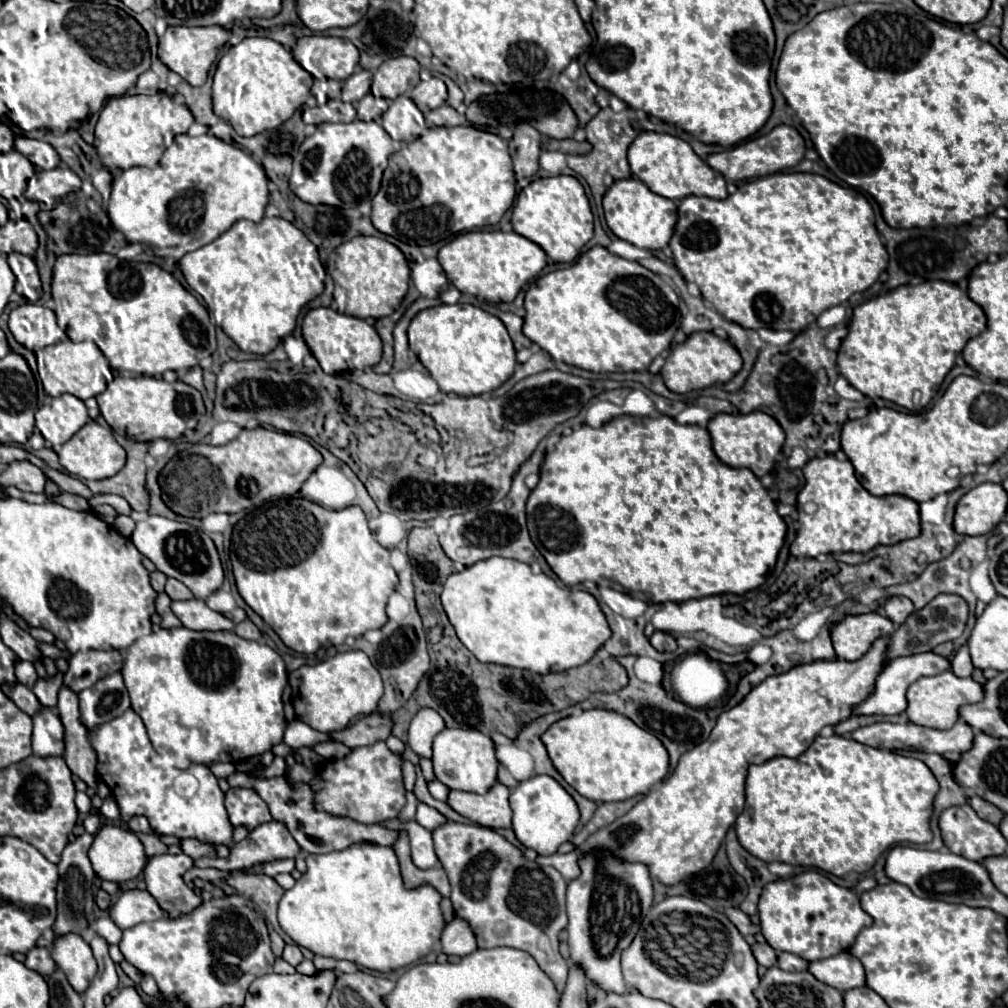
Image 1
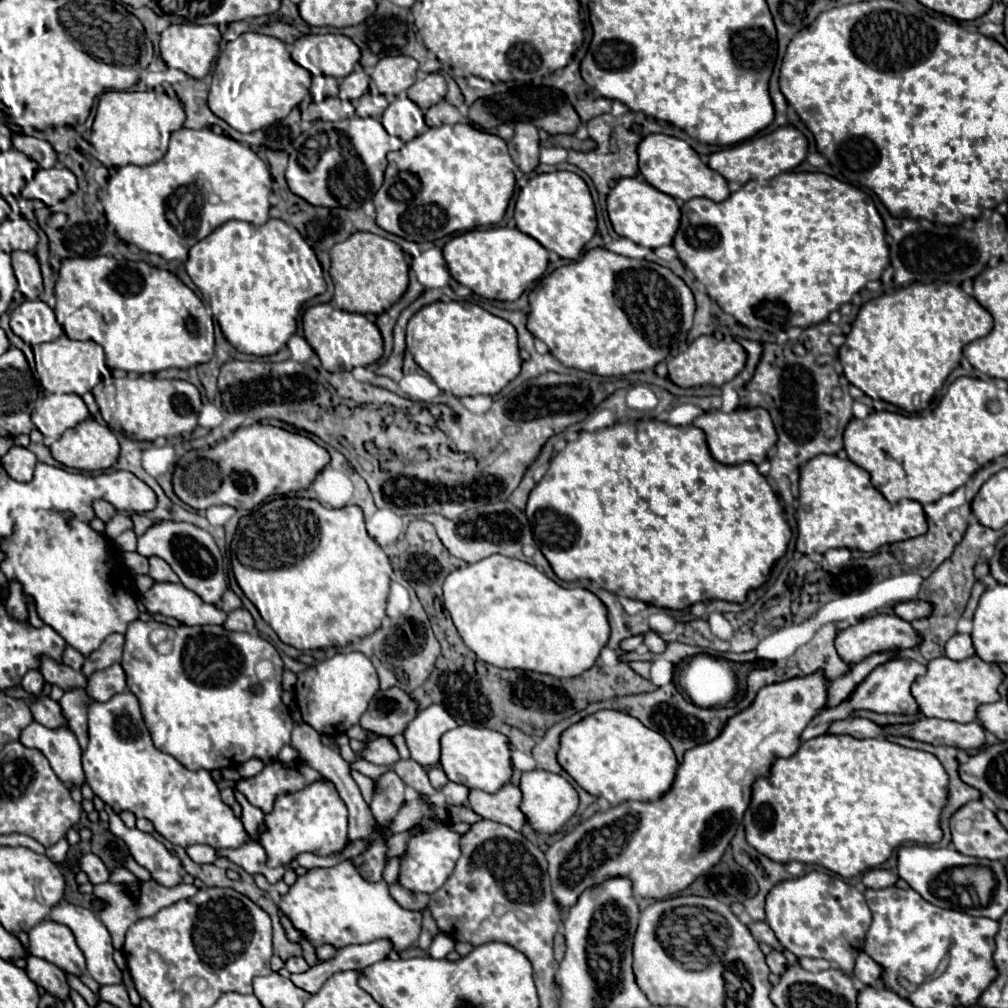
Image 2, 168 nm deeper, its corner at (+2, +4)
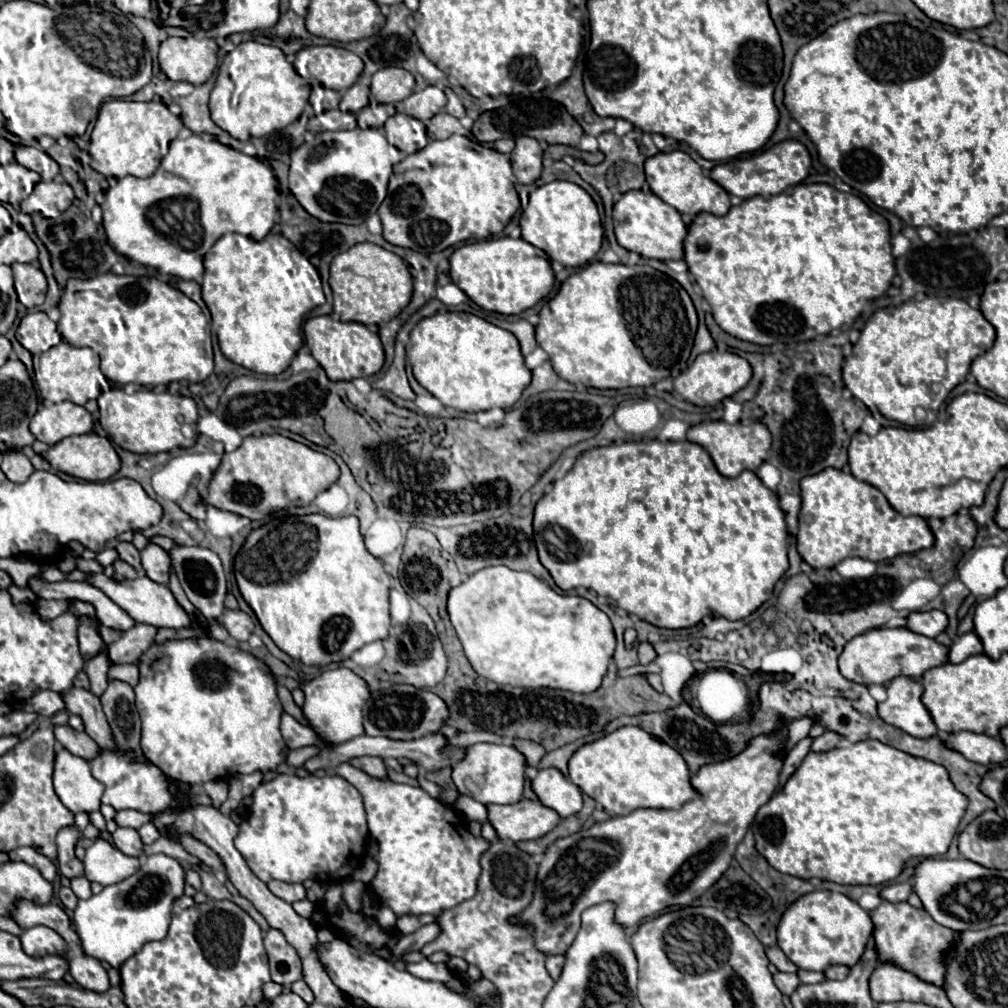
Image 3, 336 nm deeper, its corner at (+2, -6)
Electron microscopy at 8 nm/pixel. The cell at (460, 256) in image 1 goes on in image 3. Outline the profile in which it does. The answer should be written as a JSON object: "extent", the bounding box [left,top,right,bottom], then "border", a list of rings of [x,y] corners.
{"extent":[450,237,554,315],"border":[[[494,237],[458,247],[450,257],[450,277],[476,305],[502,315],[534,307],[554,287],[554,271],[548,255],[528,241],[512,237]]]}

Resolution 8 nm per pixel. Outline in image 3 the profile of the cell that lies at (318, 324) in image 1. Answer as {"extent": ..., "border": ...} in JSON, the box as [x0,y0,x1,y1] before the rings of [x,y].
{"extent":[304,315,384,381],"border":[[[330,315],[312,317],[304,325],[304,339],[312,357],[324,367],[332,381],[352,381],[356,377],[370,377],[384,365],[384,347],[376,333],[368,331],[362,323],[344,323]]]}

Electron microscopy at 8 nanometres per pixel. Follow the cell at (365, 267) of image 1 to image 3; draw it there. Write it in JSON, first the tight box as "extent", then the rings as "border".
{"extent":[328,243,412,325],"border":[[[356,243],[348,251],[336,255],[330,263],[328,282],[334,291],[334,313],[338,313],[342,321],[358,321],[364,325],[394,319],[412,297],[412,275],[406,263],[396,253],[374,243]]]}

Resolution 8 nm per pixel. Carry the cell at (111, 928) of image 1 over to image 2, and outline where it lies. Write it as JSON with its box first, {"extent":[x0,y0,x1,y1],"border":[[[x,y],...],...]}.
{"extent":[50,903,122,985],"border":[[[60,903],[50,911],[50,919],[56,923],[62,923],[66,927],[72,929],[78,947],[82,949],[84,957],[86,957],[86,965],[88,965],[88,973],[102,985],[118,985],[122,981],[122,973],[116,967],[114,959],[112,959],[112,937],[110,931],[106,929],[106,925],[98,919],[96,913],[92,913],[92,909],[86,907],[78,907],[78,905],[70,905],[70,903]]]}

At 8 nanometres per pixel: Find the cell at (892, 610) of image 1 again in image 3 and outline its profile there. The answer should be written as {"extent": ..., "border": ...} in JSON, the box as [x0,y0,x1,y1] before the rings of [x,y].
{"extent":[908,609,948,637],"border":[[[938,609],[908,615],[908,629],[926,637],[938,637],[946,627],[948,627],[948,617],[944,611]]]}

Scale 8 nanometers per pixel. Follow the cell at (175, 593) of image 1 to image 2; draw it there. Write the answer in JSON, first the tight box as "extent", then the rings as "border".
{"extent":[150,557,180,583],"border":[[[150,557],[150,577],[158,583],[180,583],[178,575],[160,557]]]}

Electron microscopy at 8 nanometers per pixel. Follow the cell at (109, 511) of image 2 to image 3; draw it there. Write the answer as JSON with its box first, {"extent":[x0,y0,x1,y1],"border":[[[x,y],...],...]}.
{"extent":[116,543,144,573],"border":[[[118,543],[116,549],[118,549],[118,555],[120,555],[122,561],[132,565],[138,573],[144,573],[144,569],[140,565],[140,553],[138,553],[138,549],[132,543]]]}

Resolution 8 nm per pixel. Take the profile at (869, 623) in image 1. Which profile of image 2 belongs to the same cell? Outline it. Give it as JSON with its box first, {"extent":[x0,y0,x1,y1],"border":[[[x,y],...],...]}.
{"extent":[836,615,918,663],"border":[[[874,615],[868,617],[856,625],[850,625],[836,635],[836,651],[846,663],[858,663],[864,657],[876,653],[876,651],[888,651],[888,649],[908,649],[918,645],[918,635],[912,629],[912,625],[896,615]]]}

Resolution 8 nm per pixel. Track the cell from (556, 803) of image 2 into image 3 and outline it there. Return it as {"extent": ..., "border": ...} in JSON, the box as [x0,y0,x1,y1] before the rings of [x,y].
{"extent":[532,767,582,819],"border":[[[556,767],[540,769],[538,777],[532,779],[532,789],[542,805],[554,809],[562,819],[582,809],[582,789],[570,783]]]}

